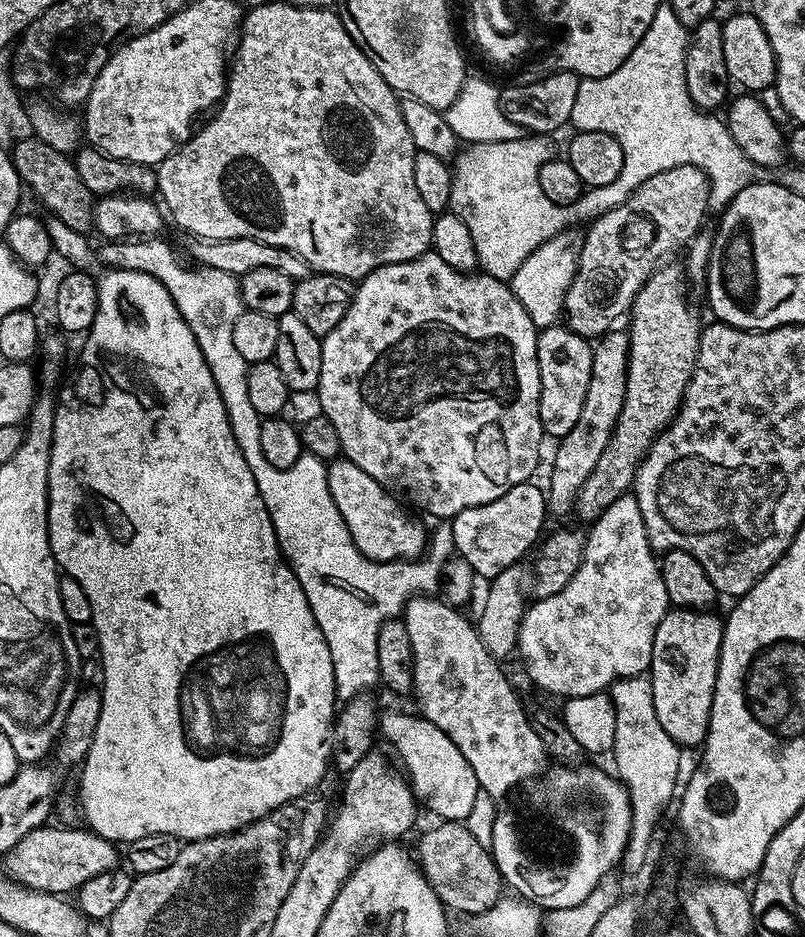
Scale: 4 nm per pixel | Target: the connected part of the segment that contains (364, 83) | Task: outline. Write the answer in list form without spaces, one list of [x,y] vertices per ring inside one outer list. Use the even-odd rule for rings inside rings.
[[[290,2],[260,4],[249,12],[247,9],[238,33],[238,43],[230,60],[224,99],[215,112],[216,117],[201,132],[199,129],[155,169],[156,192],[164,199],[163,207],[170,220],[172,215],[173,222],[182,231],[189,232],[189,237],[201,240],[254,238],[282,250],[290,250],[295,256],[304,259],[313,273],[334,274],[353,282],[363,280],[382,266],[413,260],[429,251],[434,213],[426,210],[426,202],[422,202],[422,197],[414,186],[414,158],[417,151],[410,138],[410,130],[406,130],[400,100],[382,78],[382,74],[378,74],[370,58],[366,58],[366,54],[354,42],[354,38],[350,38],[346,26],[342,26],[335,11],[328,8],[299,8]]]

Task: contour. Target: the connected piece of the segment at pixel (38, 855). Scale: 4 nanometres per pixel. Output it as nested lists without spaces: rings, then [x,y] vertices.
[[[52,827],[30,830],[30,834],[26,834],[26,838],[22,838],[22,842],[18,842],[18,846],[14,846],[3,857],[3,871],[22,886],[39,892],[72,894],[83,884],[90,882],[90,878],[118,867],[117,845],[113,841],[102,838],[91,830],[82,832],[74,828]]]

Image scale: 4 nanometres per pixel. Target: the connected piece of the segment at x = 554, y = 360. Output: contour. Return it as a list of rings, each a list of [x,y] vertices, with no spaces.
[[[566,326],[539,329],[536,337],[540,397],[538,414],[544,427],[545,437],[559,438],[570,434],[578,417],[582,415],[582,402],[586,402],[586,389],[590,386],[593,345],[577,332]]]

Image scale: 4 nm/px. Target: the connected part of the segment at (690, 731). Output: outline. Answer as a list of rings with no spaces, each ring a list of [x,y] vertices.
[[[673,607],[664,615],[662,622],[657,626],[656,633],[654,634],[654,650],[652,651],[652,667],[650,669],[652,693],[654,694],[654,714],[658,718],[658,722],[662,722],[662,730],[666,730],[666,734],[670,734],[670,738],[674,738],[674,742],[684,750],[688,750],[688,748],[699,749],[703,745],[704,739],[708,737],[708,719],[712,713],[712,699],[714,698],[714,690],[716,689],[718,666],[720,665],[720,647],[722,646],[722,638],[724,637],[724,620],[721,617],[716,617],[714,613],[715,611],[712,610]]]

